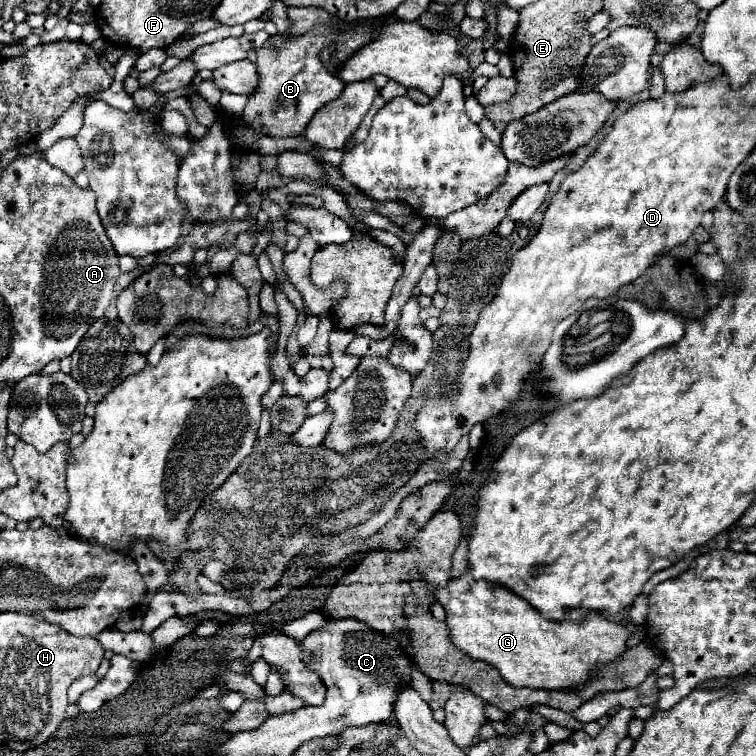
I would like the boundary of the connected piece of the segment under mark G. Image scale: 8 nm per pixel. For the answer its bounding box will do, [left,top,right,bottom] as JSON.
[435,567,627,689]

